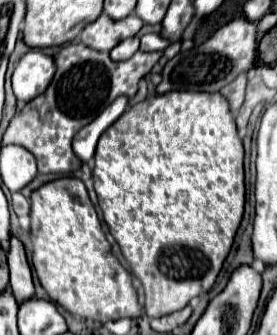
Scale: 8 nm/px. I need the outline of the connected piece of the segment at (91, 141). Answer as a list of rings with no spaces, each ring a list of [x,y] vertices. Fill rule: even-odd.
[[[126,96],[118,97],[91,124],[87,124],[83,130],[79,130],[79,134],[73,140],[73,150],[77,156],[83,158],[83,162],[89,162],[93,158],[99,136],[105,132],[105,128],[109,124],[113,124],[123,114],[123,110],[127,108],[127,102],[129,102],[129,98]]]

